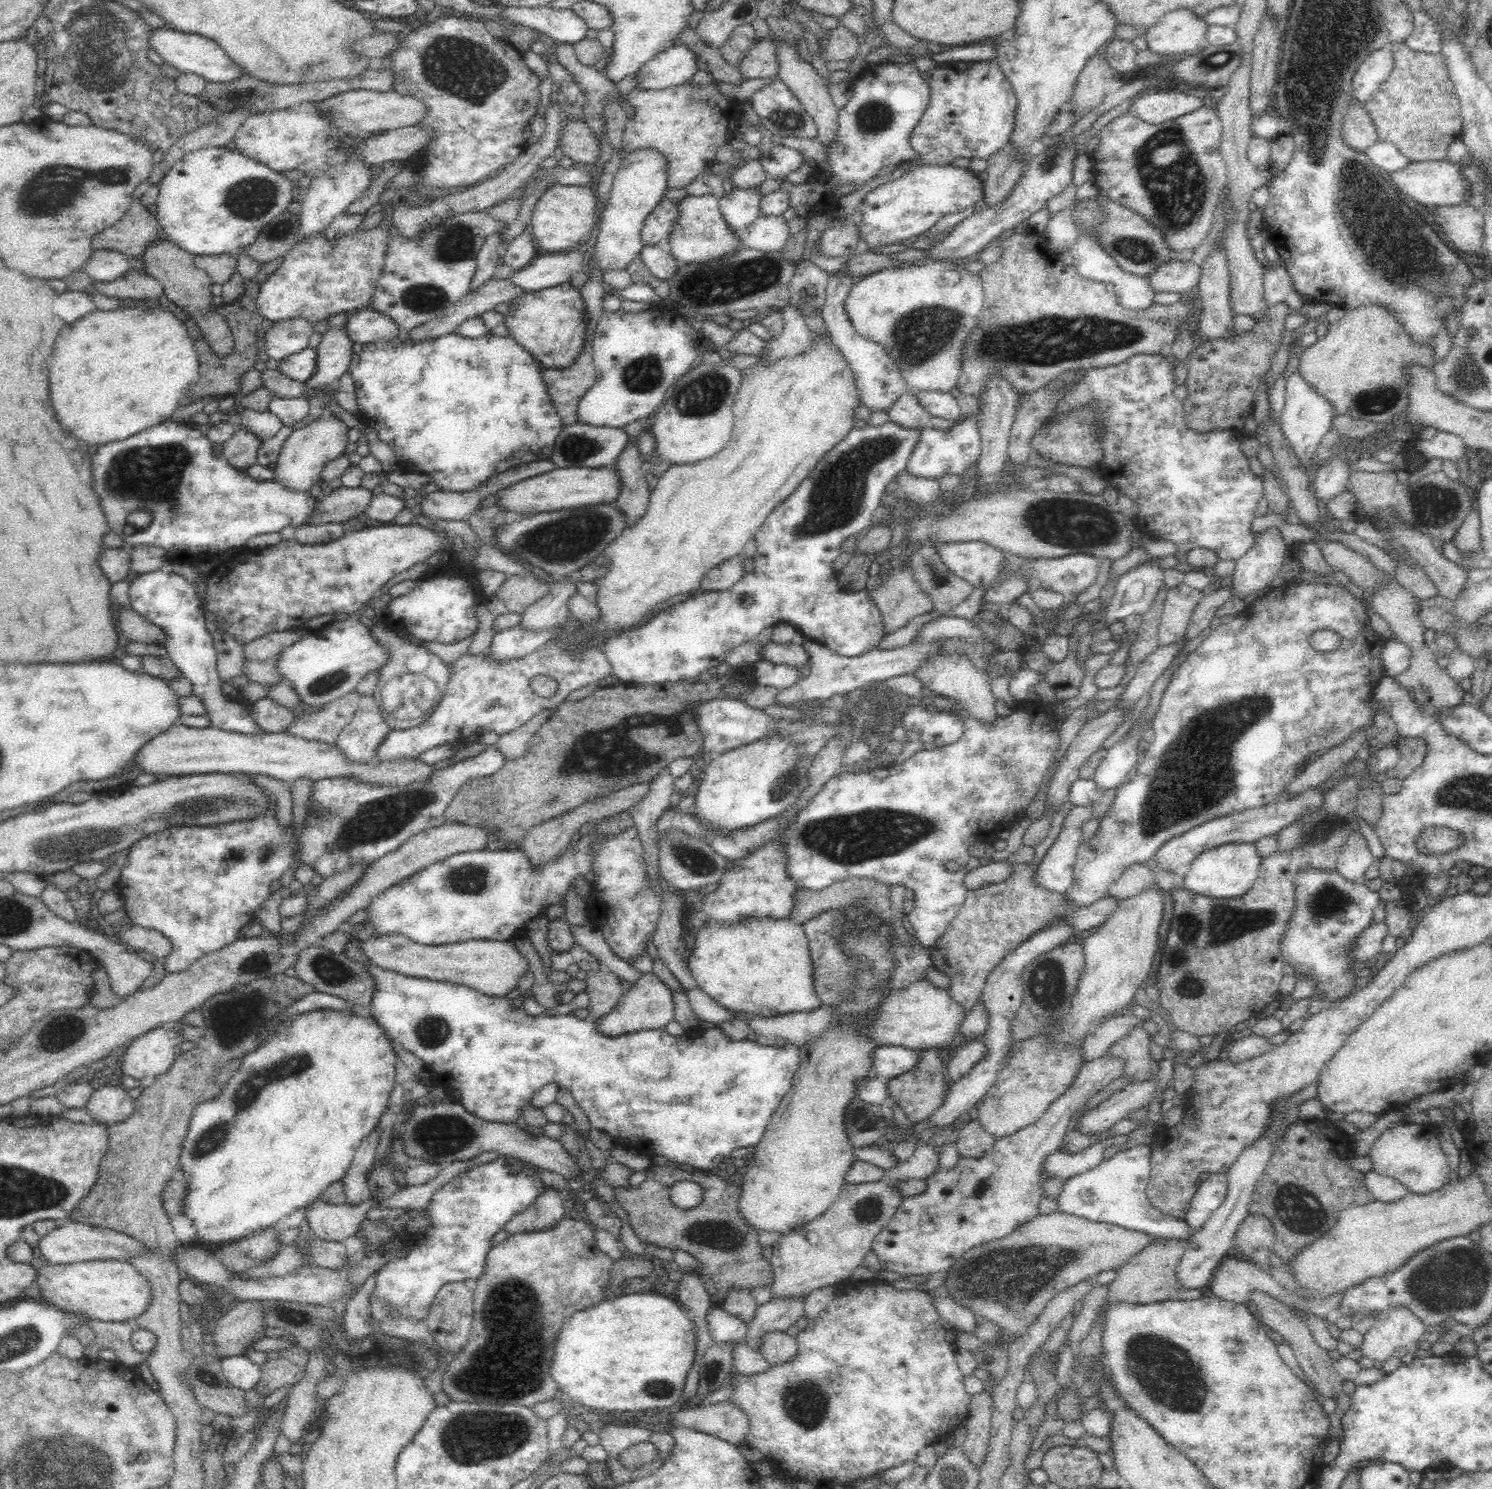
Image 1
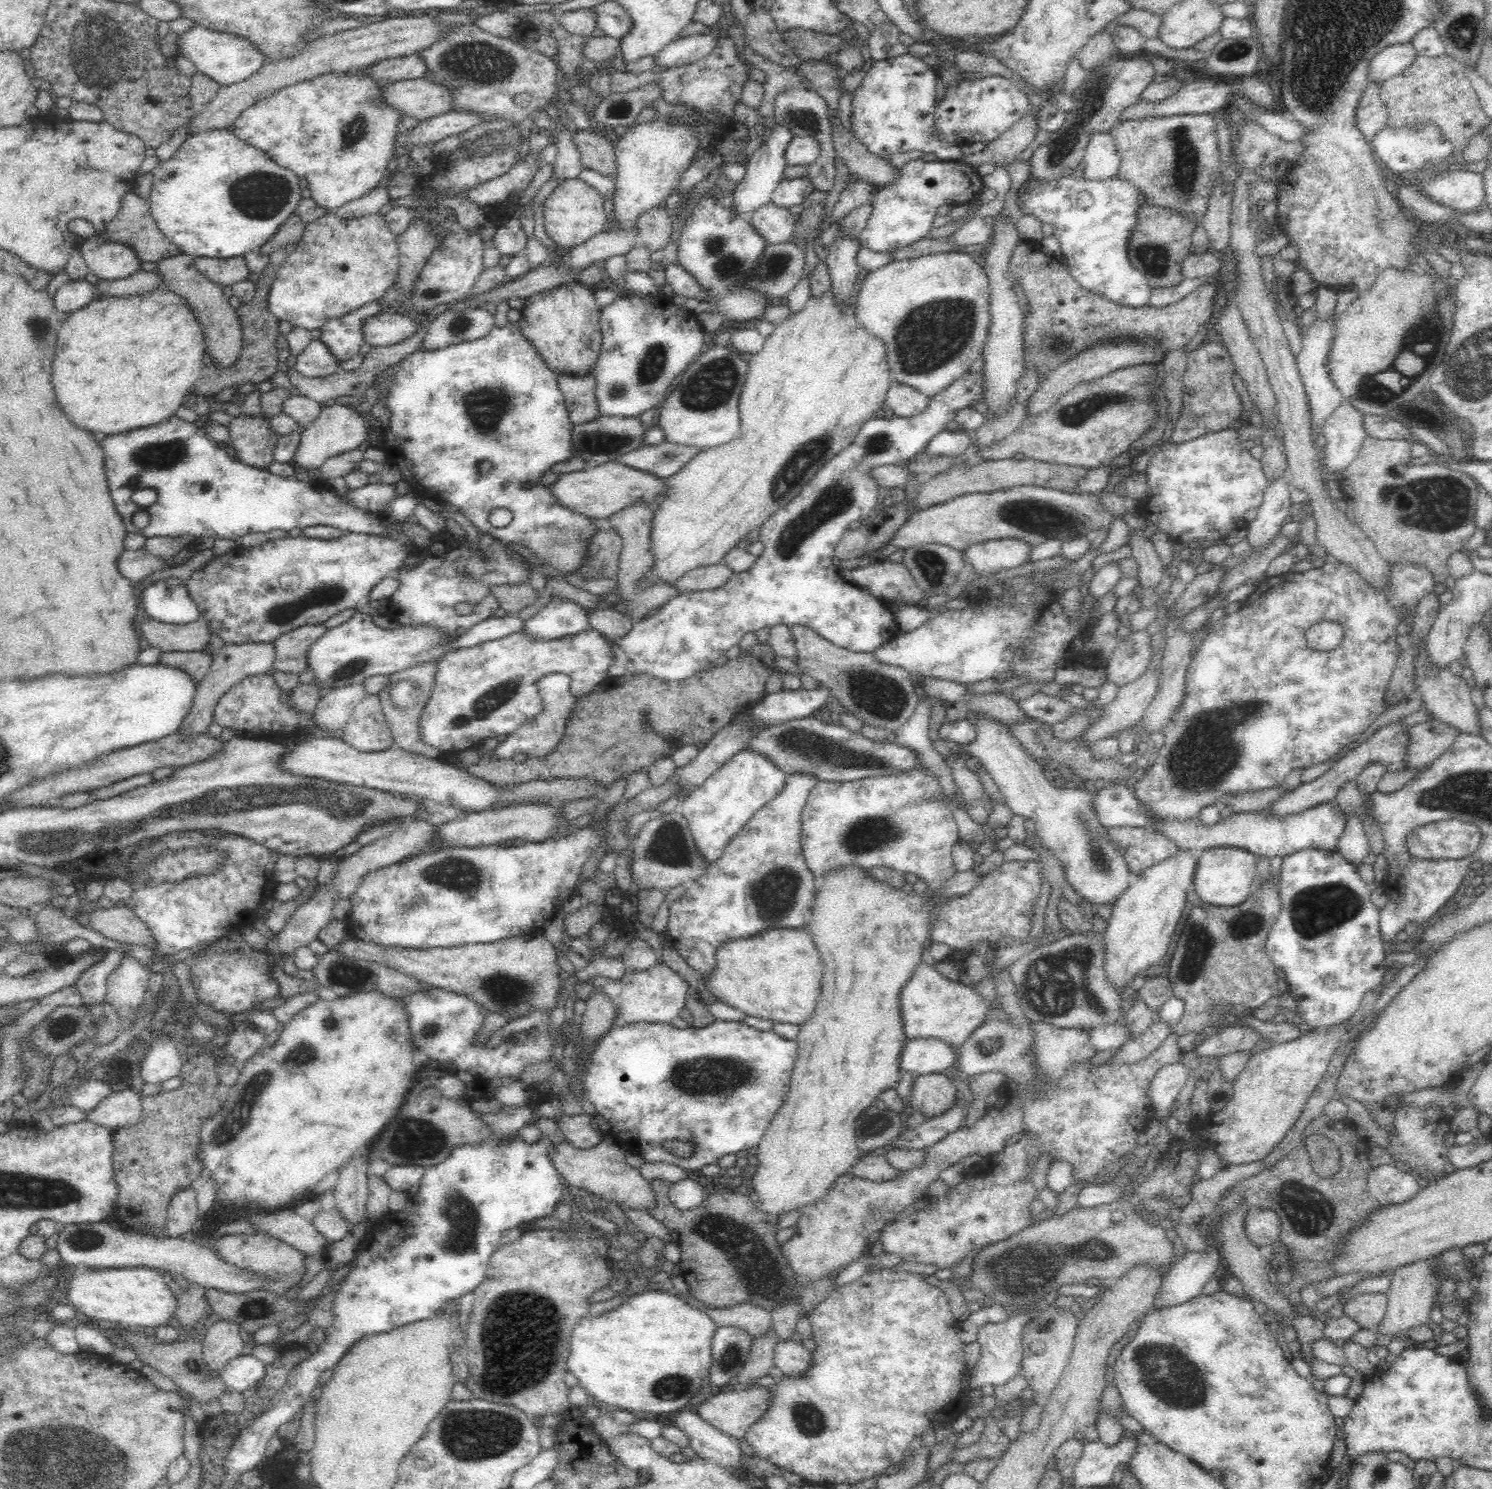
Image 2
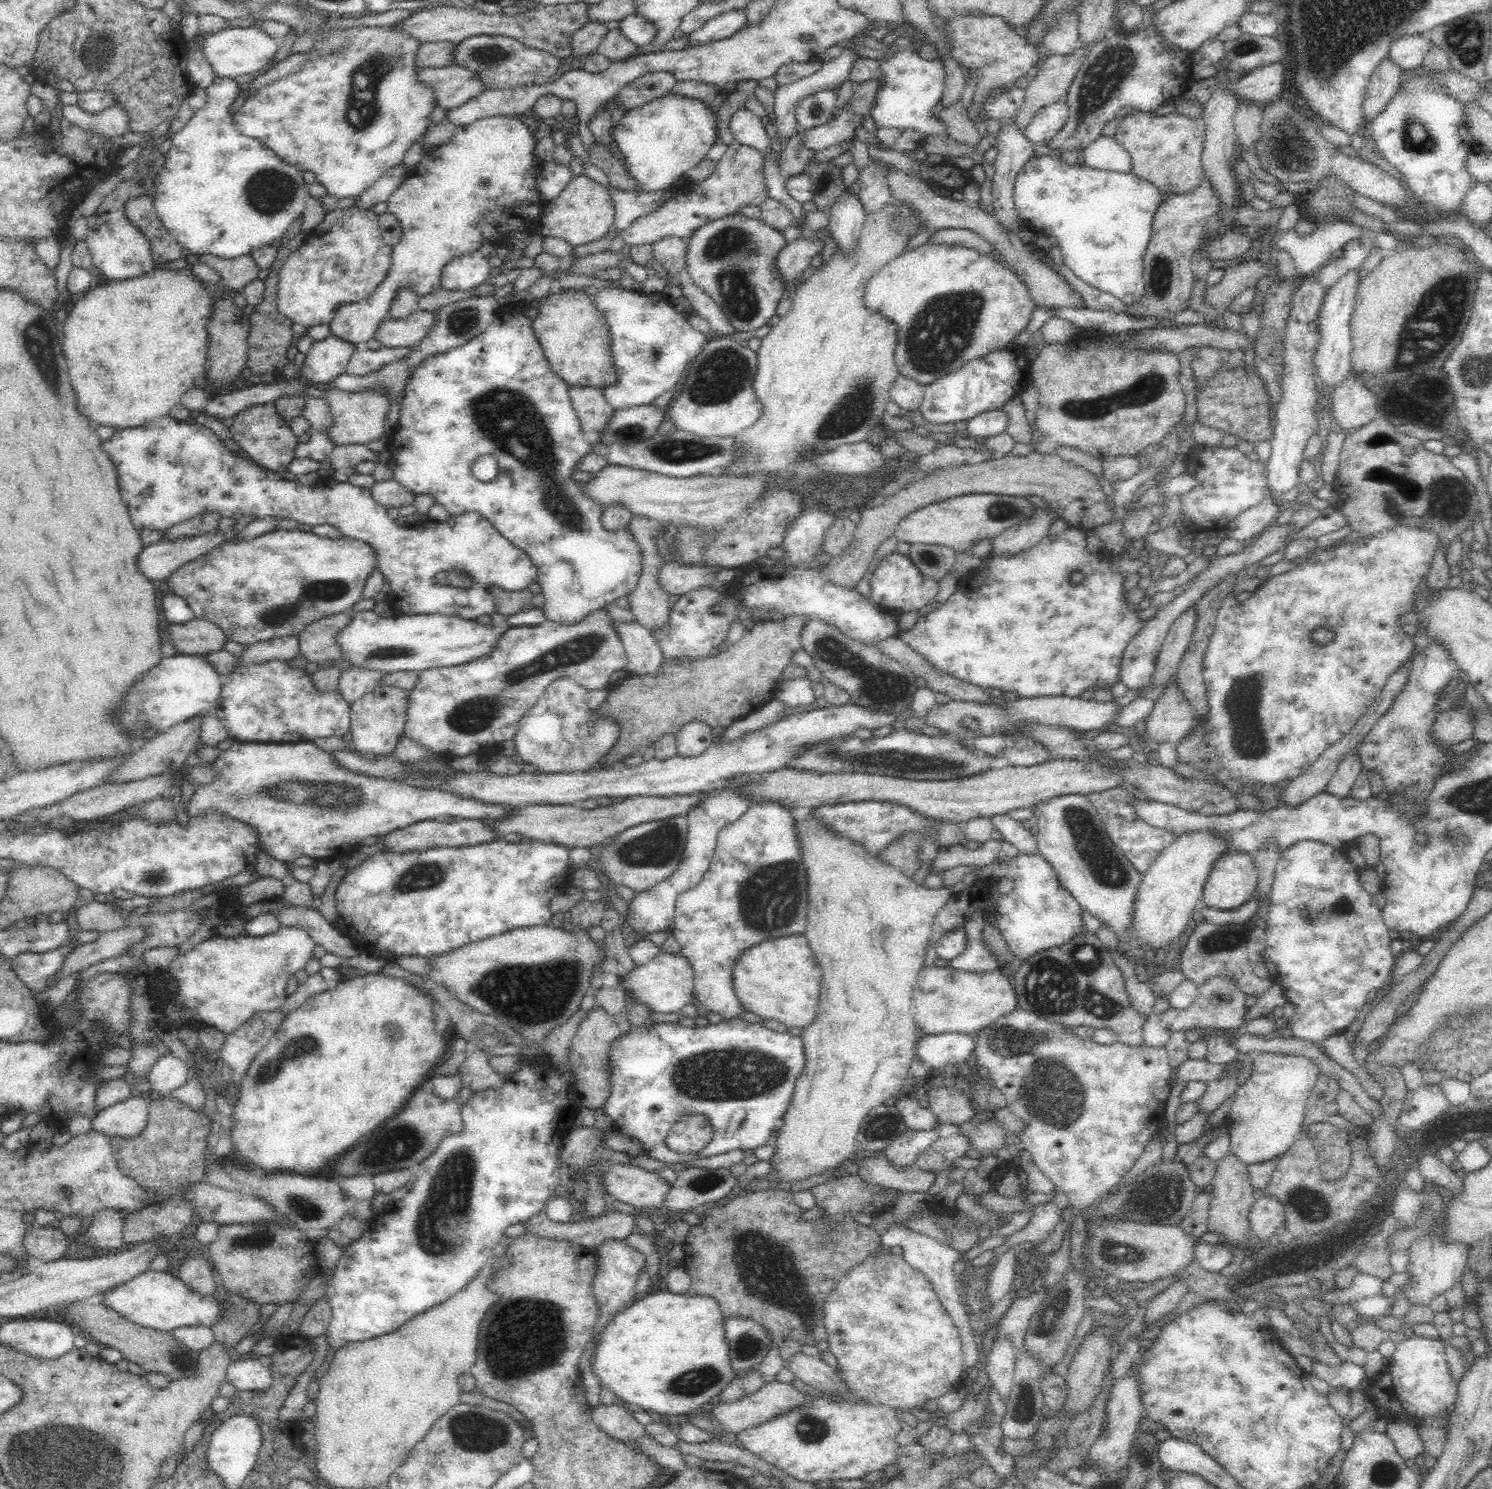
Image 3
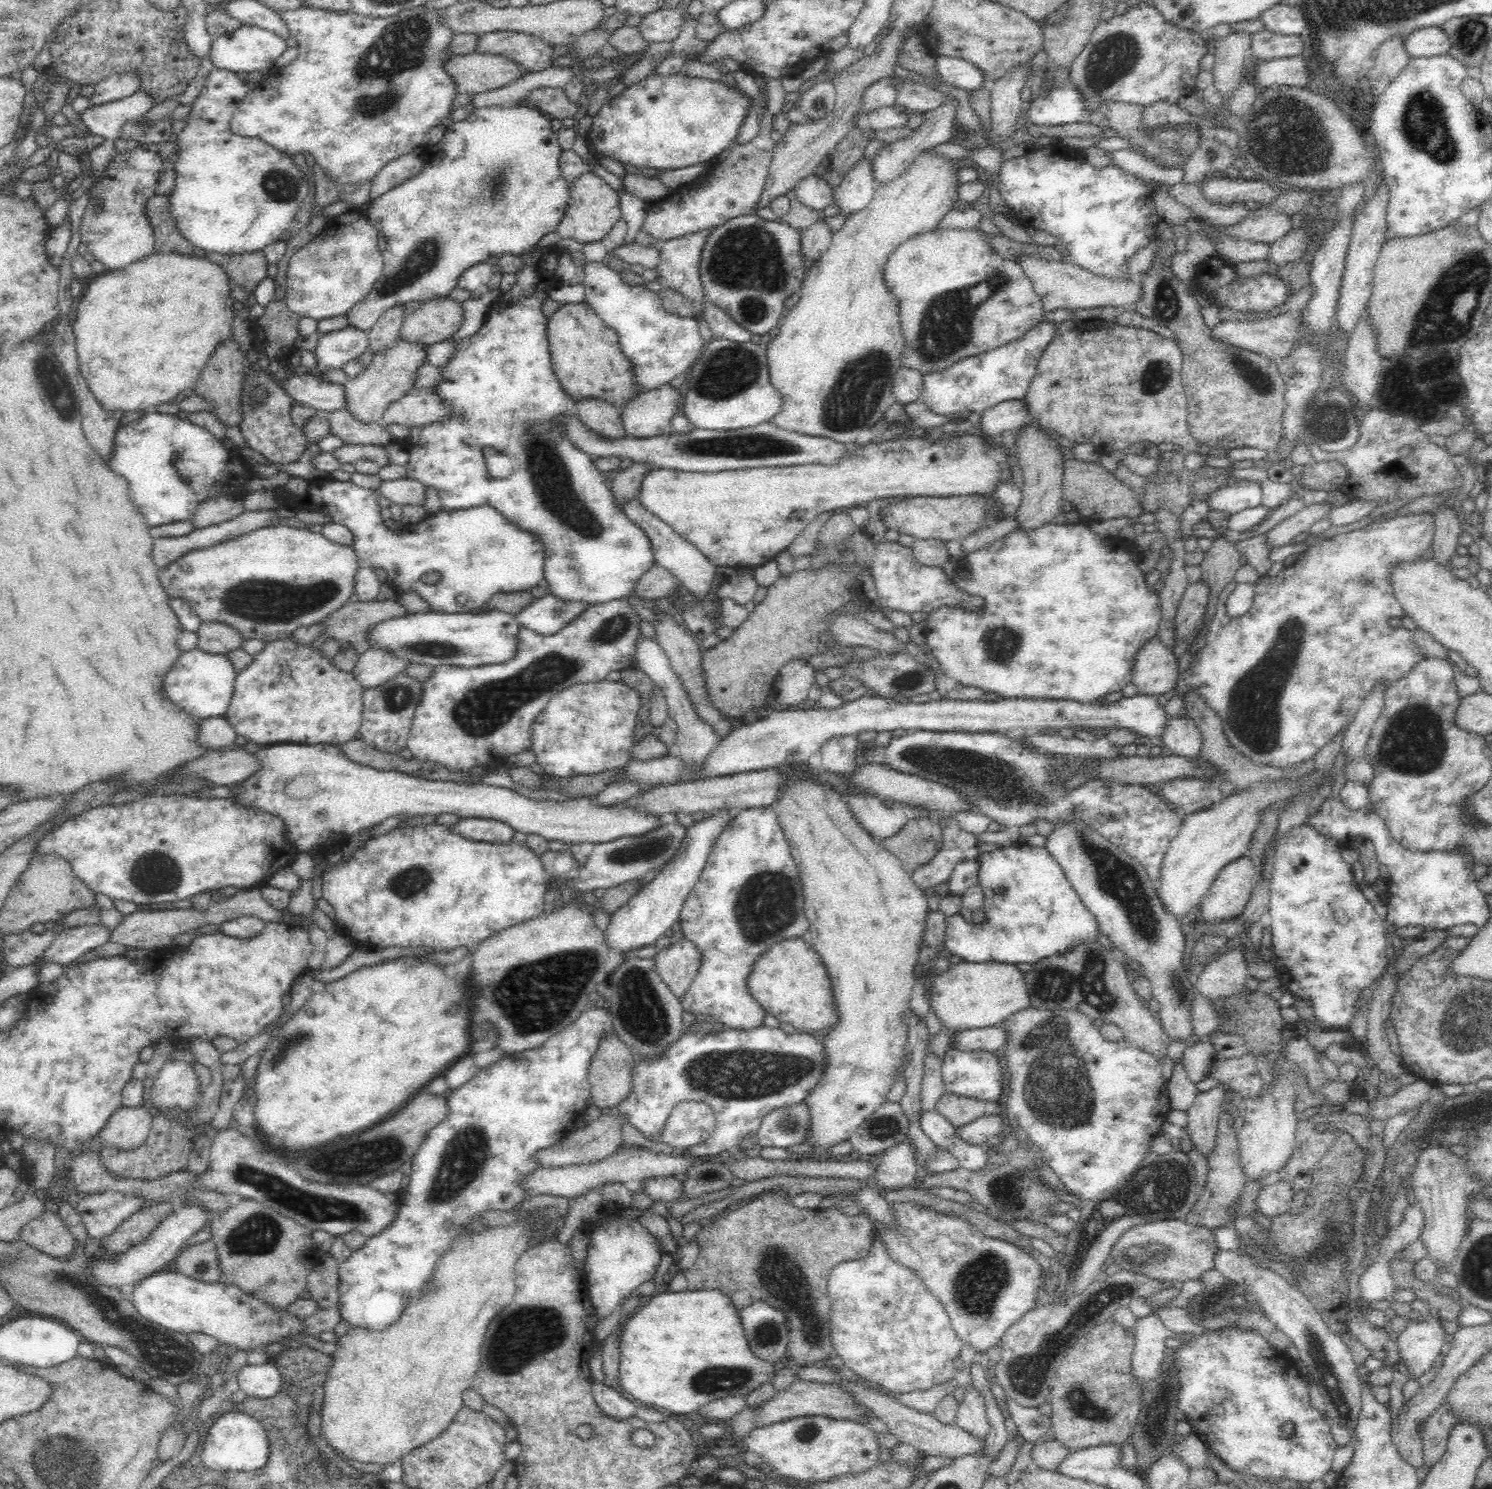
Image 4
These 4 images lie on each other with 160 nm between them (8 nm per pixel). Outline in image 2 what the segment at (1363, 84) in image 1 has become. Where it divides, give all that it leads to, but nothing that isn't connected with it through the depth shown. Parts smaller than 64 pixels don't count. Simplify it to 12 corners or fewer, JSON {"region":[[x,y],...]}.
{"region":[[1410,41],[1384,47],[1368,67],[1369,82],[1400,74],[1418,55]]}

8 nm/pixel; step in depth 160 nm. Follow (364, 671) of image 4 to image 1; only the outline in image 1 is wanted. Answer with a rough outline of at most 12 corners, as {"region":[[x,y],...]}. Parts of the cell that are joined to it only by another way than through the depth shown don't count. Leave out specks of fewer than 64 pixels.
{"region":[[348,692],[306,709],[287,732],[337,744],[352,722],[360,694]]}

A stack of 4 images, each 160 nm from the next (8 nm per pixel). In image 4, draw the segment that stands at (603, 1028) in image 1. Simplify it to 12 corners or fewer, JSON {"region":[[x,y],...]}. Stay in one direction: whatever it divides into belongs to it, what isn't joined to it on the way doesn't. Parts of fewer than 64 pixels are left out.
{"region":[[684,938],[654,961],[662,982],[681,999],[702,966]]}

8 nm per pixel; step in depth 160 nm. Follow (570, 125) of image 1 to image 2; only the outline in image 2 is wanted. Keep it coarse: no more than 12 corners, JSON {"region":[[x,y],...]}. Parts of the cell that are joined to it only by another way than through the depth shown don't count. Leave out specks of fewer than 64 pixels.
{"region":[[604,131],[574,134],[582,166],[615,177],[613,138]]}

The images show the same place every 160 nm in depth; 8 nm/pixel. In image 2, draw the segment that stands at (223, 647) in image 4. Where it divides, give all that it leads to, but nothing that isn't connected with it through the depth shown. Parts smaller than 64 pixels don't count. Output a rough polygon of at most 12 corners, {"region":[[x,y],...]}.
{"region":[[144,618],[145,646],[166,652],[210,649],[208,621],[166,625]]}

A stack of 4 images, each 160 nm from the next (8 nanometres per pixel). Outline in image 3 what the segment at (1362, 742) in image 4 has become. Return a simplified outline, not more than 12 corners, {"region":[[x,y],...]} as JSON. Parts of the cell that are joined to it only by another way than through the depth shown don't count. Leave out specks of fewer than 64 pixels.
{"region":[[1357,748],[1348,752],[1327,784],[1338,798],[1350,797],[1363,766]]}

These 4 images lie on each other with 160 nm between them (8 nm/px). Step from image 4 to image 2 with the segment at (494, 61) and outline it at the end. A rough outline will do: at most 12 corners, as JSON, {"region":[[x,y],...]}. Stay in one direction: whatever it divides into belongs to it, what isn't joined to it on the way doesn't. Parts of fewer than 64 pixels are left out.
{"region":[[431,78],[383,88],[381,100],[417,120],[451,110],[450,89]]}

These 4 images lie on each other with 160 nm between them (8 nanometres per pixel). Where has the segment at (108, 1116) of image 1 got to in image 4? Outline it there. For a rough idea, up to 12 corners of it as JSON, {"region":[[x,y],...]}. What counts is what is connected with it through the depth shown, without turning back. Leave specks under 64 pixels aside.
{"region":[[116,1110],[99,1144],[127,1151],[147,1139],[155,1111]]}

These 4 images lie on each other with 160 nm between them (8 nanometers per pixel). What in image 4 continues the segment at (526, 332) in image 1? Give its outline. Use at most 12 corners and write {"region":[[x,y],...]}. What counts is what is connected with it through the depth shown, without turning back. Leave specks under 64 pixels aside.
{"region":[[586,302],[547,320],[575,401],[622,409],[642,391],[617,332]]}

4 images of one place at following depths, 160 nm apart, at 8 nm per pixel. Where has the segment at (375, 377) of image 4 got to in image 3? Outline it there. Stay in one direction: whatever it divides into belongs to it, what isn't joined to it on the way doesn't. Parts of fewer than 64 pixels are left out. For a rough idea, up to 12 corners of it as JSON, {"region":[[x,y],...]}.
{"region":[[311,386],[334,424],[335,446],[367,445],[386,433],[388,391],[344,393]]}

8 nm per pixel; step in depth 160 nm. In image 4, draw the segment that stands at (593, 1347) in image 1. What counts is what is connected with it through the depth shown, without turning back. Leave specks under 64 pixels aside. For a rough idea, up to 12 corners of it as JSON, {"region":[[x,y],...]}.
{"region":[[718,1290],[624,1320],[620,1387],[695,1414],[773,1382]]}

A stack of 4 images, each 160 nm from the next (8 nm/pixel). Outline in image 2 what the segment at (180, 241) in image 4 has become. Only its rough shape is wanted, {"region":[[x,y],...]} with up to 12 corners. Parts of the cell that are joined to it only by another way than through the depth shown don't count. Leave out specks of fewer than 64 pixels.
{"region":[[123,193],[102,234],[143,262],[180,254],[157,227],[149,201]]}

